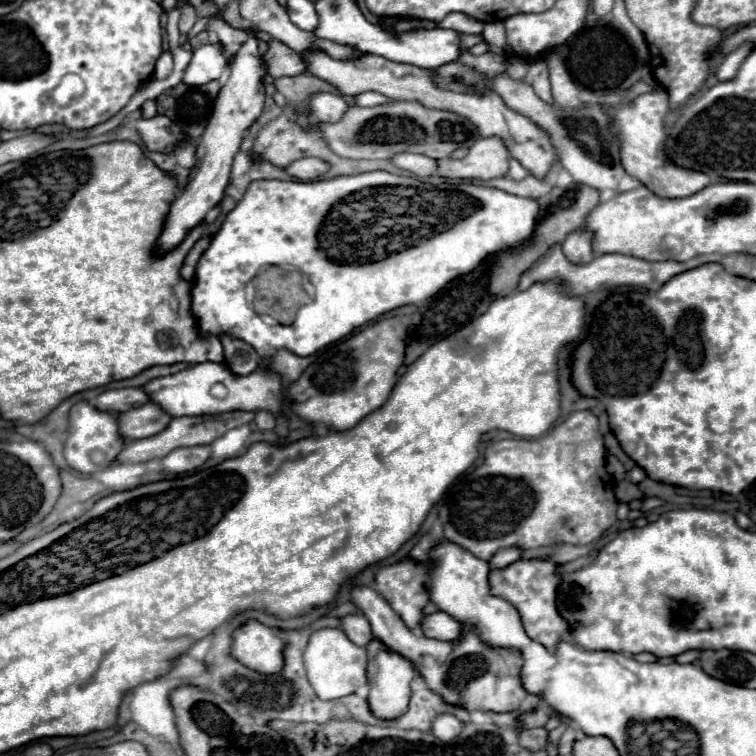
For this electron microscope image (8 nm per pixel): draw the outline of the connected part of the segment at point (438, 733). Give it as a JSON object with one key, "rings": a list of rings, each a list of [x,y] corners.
{"rings":[[[440,714],[434,718],[432,724],[432,734],[442,742],[442,744],[450,744],[458,738],[458,734],[462,732],[462,722],[452,716],[452,714]]]}

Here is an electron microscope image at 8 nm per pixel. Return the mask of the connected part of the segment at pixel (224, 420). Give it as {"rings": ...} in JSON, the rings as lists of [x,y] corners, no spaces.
{"rings":[[[236,410],[236,412],[228,412],[228,414],[206,414],[206,416],[180,416],[180,418],[174,418],[166,430],[162,430],[160,434],[156,436],[150,436],[150,438],[142,438],[142,440],[136,440],[136,442],[130,442],[118,456],[116,464],[124,464],[124,462],[148,462],[152,458],[164,458],[168,452],[172,452],[174,448],[182,448],[182,446],[196,446],[196,444],[210,444],[214,442],[216,438],[224,436],[228,430],[232,428],[238,428],[238,426],[244,426],[244,424],[250,424],[254,420],[254,412],[242,412],[242,410]]]}

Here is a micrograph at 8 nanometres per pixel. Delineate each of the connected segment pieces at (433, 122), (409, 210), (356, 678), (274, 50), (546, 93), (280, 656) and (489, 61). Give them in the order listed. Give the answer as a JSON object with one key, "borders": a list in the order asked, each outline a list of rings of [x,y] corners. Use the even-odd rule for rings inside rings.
{"borders":[[[[392,102],[386,106],[360,108],[352,106],[336,124],[316,122],[328,146],[342,158],[354,160],[390,160],[400,152],[418,152],[430,158],[450,158],[456,148],[466,146],[472,132],[468,120],[452,112],[428,110],[418,102]]],[[[368,172],[316,182],[256,180],[226,216],[210,248],[198,262],[192,288],[192,312],[198,318],[200,330],[240,338],[254,346],[262,360],[270,356],[266,346],[272,350],[288,348],[298,356],[310,356],[390,310],[424,302],[424,298],[436,294],[452,278],[474,270],[488,254],[522,246],[532,236],[536,216],[538,202],[530,198],[476,184],[434,186],[390,172]],[[270,266],[278,266],[284,272],[300,270],[302,286],[312,298],[296,310],[290,326],[282,326],[268,314],[254,312],[256,288],[252,280]]],[[[324,628],[310,636],[308,648],[304,652],[304,666],[308,680],[320,700],[344,698],[366,684],[366,648],[350,642],[350,638],[338,628]]],[[[256,32],[258,38],[268,40],[270,48],[266,52],[266,62],[268,62],[268,72],[272,78],[284,78],[284,76],[300,76],[308,72],[308,62],[294,52],[292,48],[284,46],[282,42],[272,40],[268,34],[264,32]]],[[[534,60],[530,64],[530,70],[526,74],[526,82],[530,82],[536,90],[536,94],[544,102],[552,102],[552,88],[550,88],[550,78],[548,78],[548,66],[544,60]]],[[[248,620],[232,634],[232,656],[260,674],[278,674],[284,668],[284,642],[272,628]]],[[[464,52],[458,60],[464,64],[470,64],[470,66],[476,66],[476,70],[480,70],[488,76],[494,76],[494,74],[500,74],[506,70],[506,60],[498,54],[492,54],[492,52],[486,52],[482,56],[474,56],[470,52]]]]}

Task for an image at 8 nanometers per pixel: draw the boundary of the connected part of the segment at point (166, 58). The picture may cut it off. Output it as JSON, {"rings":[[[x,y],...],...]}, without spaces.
{"rings":[[[166,50],[166,52],[162,52],[162,56],[156,62],[154,78],[166,78],[170,72],[172,72],[172,52]]]}

